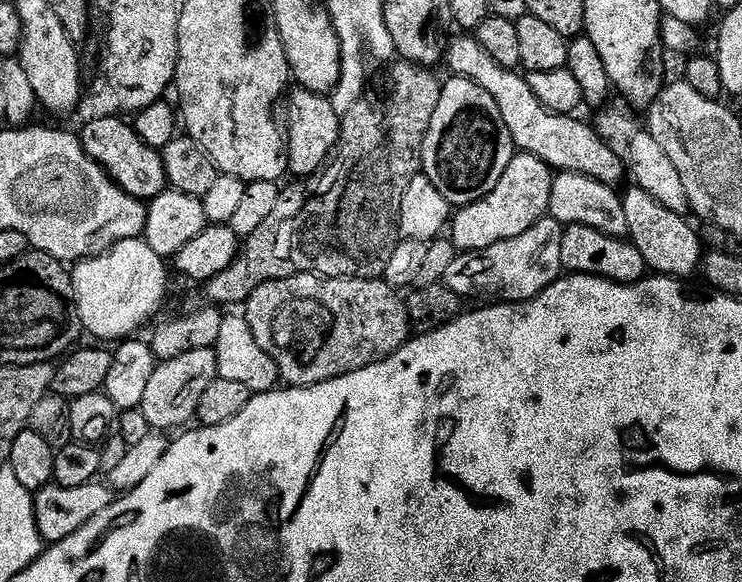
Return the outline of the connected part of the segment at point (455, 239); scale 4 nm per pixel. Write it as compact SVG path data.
M517 151L496 189L477 204L469 204L451 217L450 239L457 253L481 252L498 242L518 238L536 227L538 221L549 215L553 179L553 169L547 164L528 152Z

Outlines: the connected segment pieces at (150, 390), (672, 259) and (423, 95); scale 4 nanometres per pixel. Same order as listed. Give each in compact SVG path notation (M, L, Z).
M212 348L190 350L186 354L178 354L178 358L161 360L157 363L154 374L150 374L150 383L146 386L146 395L142 398L138 411L144 415L153 430L183 429L183 424L195 417L202 394L206 394L206 390L217 378L216 356Z
M635 186L623 193L626 210L627 239L636 247L638 254L647 262L649 269L657 276L685 278L701 271L702 251L700 236L684 221L685 217L677 212L666 210L657 200L650 198L646 190Z
M408 62L403 65L404 69L396 76L396 85L392 88L392 93L388 96L388 105L381 112L372 112L368 116L368 136L356 136L356 132L352 128L345 127L340 134L339 145L331 157L330 163L315 178L309 179L305 188L296 188L292 193L285 195L274 210L274 214L270 214L270 218L266 218L266 222L258 230L254 230L252 236L247 237L243 241L240 249L240 255L237 256L235 262L222 274L207 281L208 296L213 305L225 306L224 304L240 304L243 305L250 298L250 294L254 294L254 290L258 290L258 286L262 286L271 280L281 280L282 278L290 278L291 276L307 276L309 274L317 278L327 278L332 282L342 280L378 280L383 277L386 266L390 266L390 258L394 258L394 250L400 244L402 239L400 234L400 219L402 218L402 198L406 198L406 190L410 190L410 182L414 182L414 178L422 168L422 153L424 150L424 139L430 130L430 122L434 110L438 110L438 98L440 97L441 81L436 81L436 72L425 68L415 66Z

